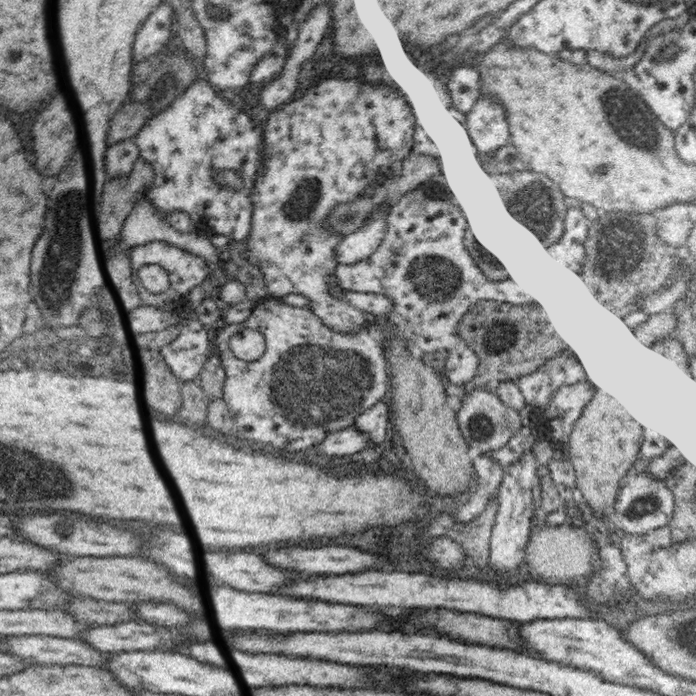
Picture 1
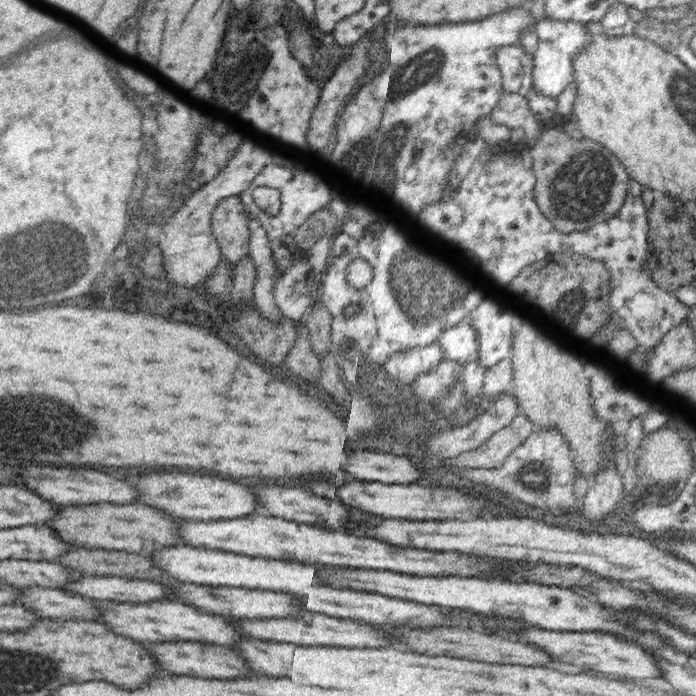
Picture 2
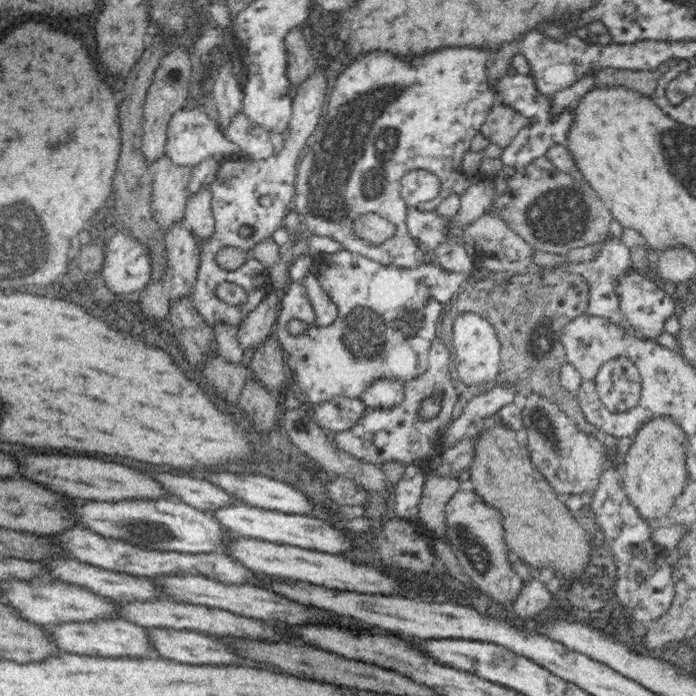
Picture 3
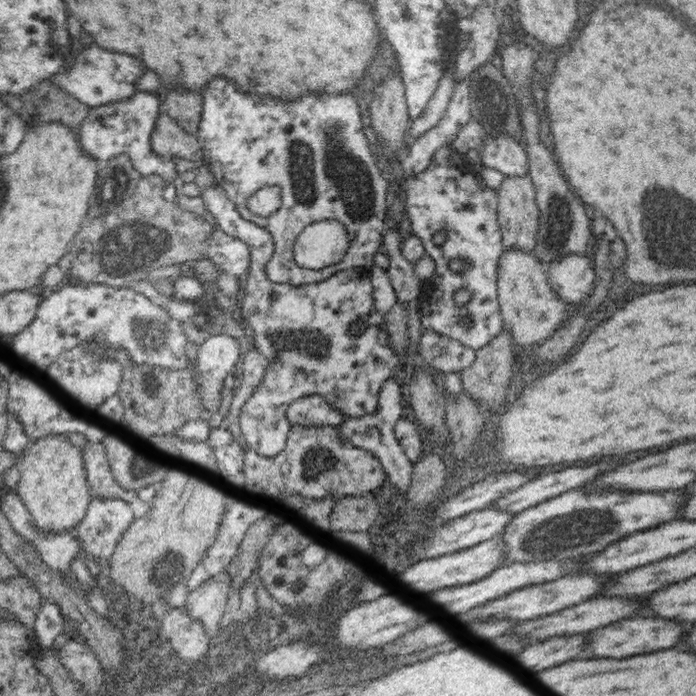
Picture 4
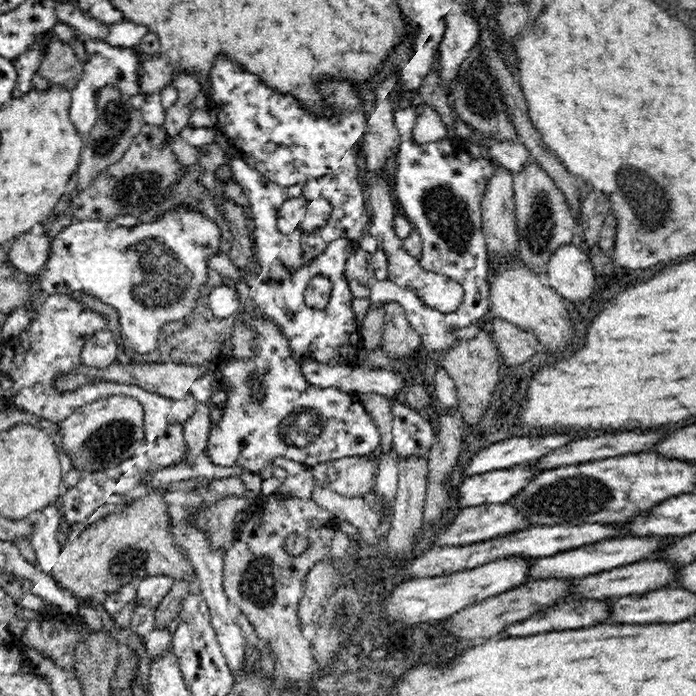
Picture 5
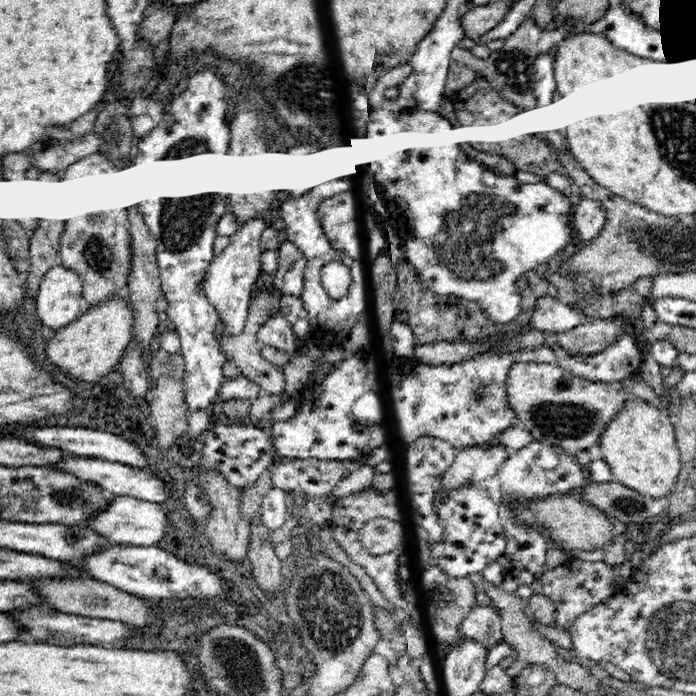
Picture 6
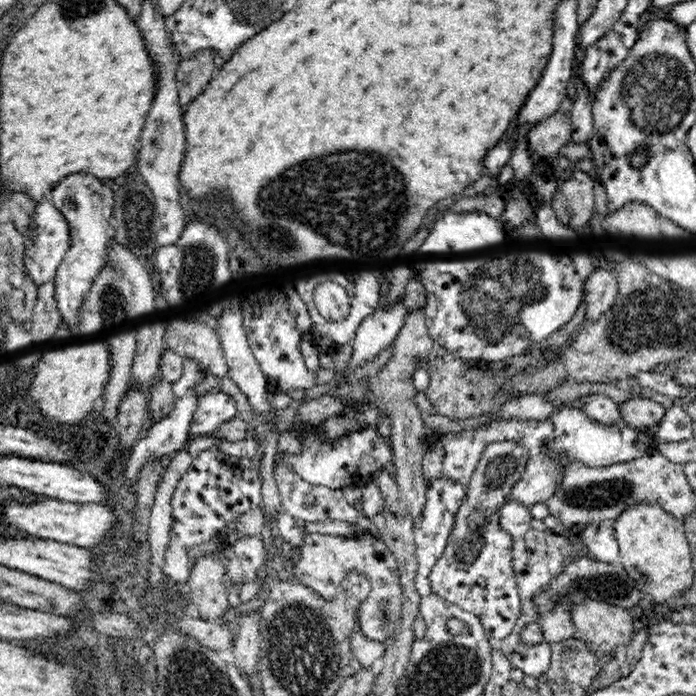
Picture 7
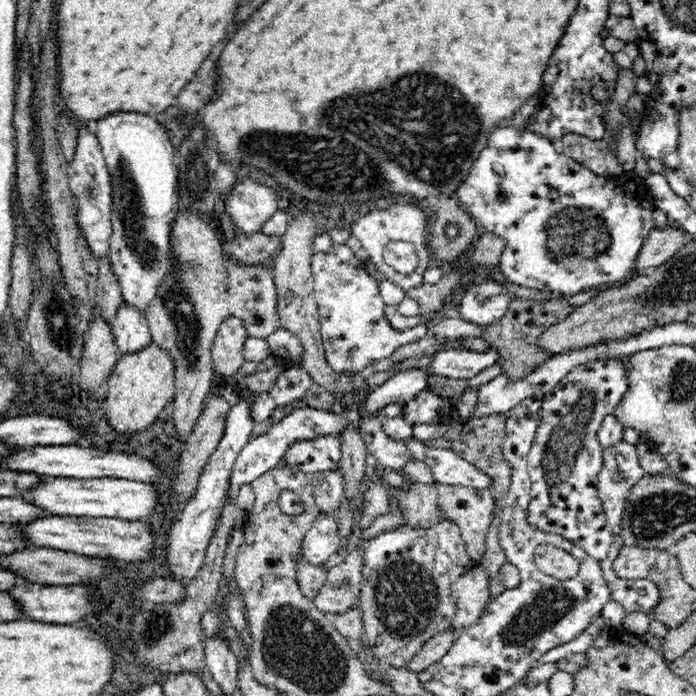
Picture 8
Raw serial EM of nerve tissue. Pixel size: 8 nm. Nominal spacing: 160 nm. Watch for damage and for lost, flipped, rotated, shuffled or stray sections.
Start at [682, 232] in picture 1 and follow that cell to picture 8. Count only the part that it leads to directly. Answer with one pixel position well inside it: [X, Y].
[661, 245]

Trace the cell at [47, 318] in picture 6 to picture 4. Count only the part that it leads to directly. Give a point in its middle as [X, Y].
[571, 277]

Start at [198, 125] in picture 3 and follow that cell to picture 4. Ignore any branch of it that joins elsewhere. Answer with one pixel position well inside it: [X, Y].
[503, 153]

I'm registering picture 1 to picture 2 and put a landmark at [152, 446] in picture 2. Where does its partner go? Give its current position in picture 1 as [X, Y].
[88, 493]

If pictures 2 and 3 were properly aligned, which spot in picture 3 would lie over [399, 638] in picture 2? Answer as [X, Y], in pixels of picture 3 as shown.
[336, 674]

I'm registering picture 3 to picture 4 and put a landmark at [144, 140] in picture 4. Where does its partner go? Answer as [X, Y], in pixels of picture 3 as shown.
[535, 118]

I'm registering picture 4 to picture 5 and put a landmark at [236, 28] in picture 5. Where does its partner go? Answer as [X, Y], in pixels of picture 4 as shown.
[236, 74]

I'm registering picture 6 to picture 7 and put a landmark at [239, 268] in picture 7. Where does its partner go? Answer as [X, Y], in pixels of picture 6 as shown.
[223, 200]

